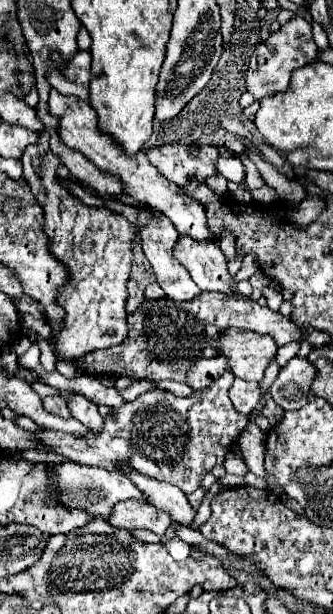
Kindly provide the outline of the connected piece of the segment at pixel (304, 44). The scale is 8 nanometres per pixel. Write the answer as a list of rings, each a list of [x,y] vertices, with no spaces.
[[[295,16],[289,20],[277,34],[271,34],[265,42],[257,44],[251,58],[249,58],[249,68],[247,68],[247,92],[253,94],[255,100],[273,96],[277,92],[285,92],[289,86],[289,78],[293,70],[313,62],[317,58],[317,44],[313,40],[311,24],[303,16]]]

